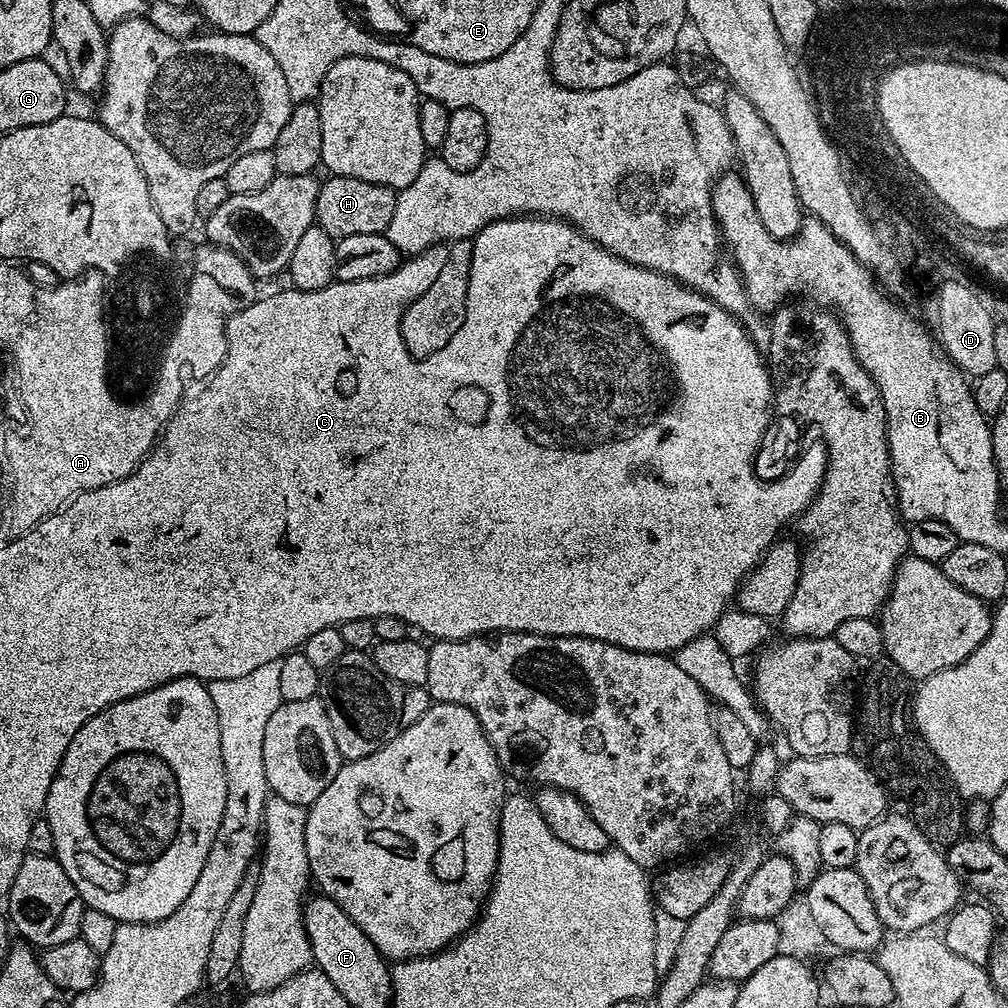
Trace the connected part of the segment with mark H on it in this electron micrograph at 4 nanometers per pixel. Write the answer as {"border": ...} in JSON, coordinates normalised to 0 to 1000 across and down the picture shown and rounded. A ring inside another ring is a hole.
{"border":[[[326,174],[324,178],[315,188],[313,225],[323,228],[323,232],[327,232],[332,239],[351,232],[384,231],[393,199],[390,188],[371,181],[359,181],[359,177]]]}

